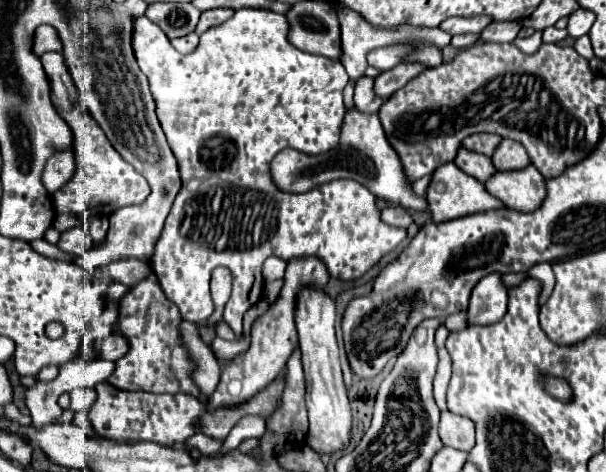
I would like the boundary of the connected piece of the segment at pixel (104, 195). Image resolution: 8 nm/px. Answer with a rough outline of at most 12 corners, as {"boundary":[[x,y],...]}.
{"boundary":[[42,55],[52,103],[74,131],[72,181],[56,213],[80,201],[104,215],[146,201],[146,179],[80,107],[64,55]]}

